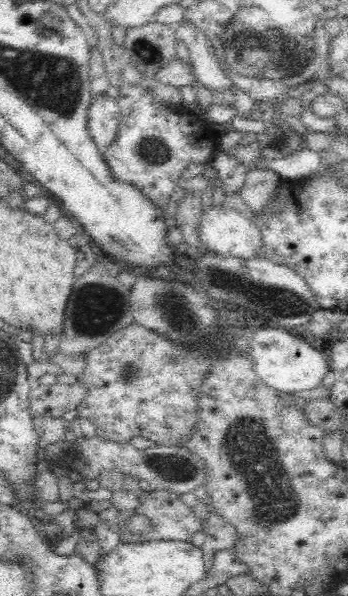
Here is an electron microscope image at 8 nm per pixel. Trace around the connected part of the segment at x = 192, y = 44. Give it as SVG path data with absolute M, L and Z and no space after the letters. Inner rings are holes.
M183 17L174 34L175 40L181 40L187 46L196 79L202 85L211 91L231 88L233 82L221 70L220 62L205 31Z

